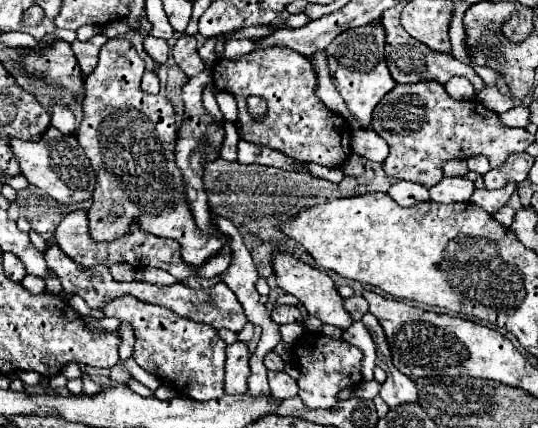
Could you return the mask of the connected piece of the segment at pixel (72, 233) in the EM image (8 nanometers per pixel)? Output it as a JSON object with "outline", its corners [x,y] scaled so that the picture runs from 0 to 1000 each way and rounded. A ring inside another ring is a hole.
{"outline":[[[134,493],[134,498],[115,507],[112,526],[104,530],[100,563],[134,610],[141,610],[152,624],[175,624],[175,619],[201,619],[204,624],[208,614],[238,614],[249,629],[264,629],[264,624],[305,629],[316,643],[323,643],[331,657],[338,657],[346,647],[357,647],[357,643],[368,647],[368,624],[357,624],[357,619],[338,610],[335,572],[327,563],[297,558],[297,554],[286,554],[279,544],[268,544],[264,535],[257,535],[253,521],[245,526],[242,549],[230,549],[230,554],[208,563],[208,568],[178,568],[178,563],[167,558],[167,544],[164,544],[164,502],[160,502],[160,493]]]}

